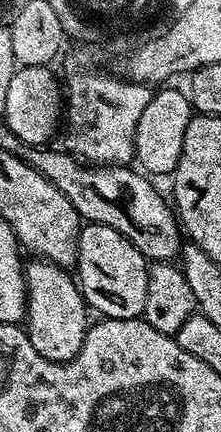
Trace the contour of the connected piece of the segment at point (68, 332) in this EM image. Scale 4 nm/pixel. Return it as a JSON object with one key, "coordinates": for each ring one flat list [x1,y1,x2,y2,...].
{"coordinates":[[35,259,26,266,25,328,29,343,33,343,37,355,50,361,71,361,81,351,89,328,89,306,79,292,76,278,70,272,52,265,50,261]]}

